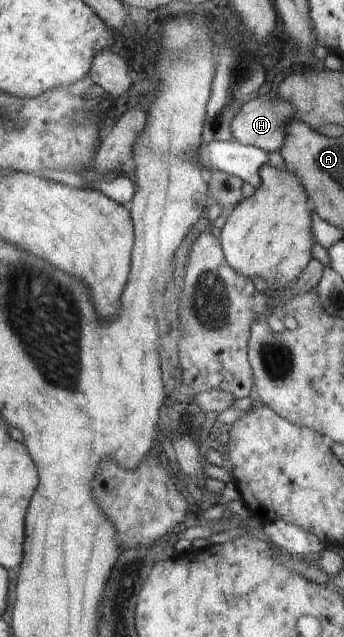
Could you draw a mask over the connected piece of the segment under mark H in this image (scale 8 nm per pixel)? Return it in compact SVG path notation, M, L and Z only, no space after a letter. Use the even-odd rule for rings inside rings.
M254 96L249 101L246 101L234 116L234 120L231 122L232 140L242 144L242 146L255 146L264 150L266 154L280 151L284 138L286 138L286 122L290 118L294 117L294 108L288 104L288 102L280 102L278 98L265 101L266 98L261 96Z

